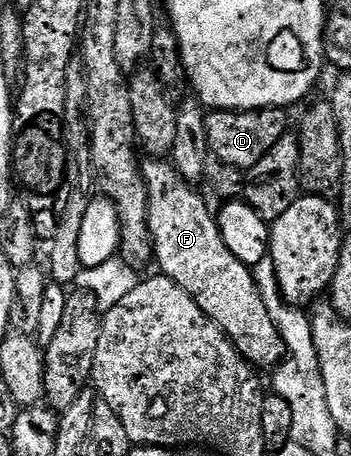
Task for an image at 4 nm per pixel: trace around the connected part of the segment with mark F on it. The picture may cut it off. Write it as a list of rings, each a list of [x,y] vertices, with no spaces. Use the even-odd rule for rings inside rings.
[[[149,158],[147,162],[143,164],[142,174],[148,190],[148,228],[152,234],[154,263],[155,266],[160,266],[157,267],[159,274],[173,279],[186,293],[190,293],[198,309],[202,309],[206,317],[210,317],[220,326],[224,336],[238,349],[238,353],[246,362],[257,369],[278,368],[286,356],[285,345],[274,321],[271,320],[270,313],[267,312],[267,305],[255,283],[253,268],[238,261],[238,257],[234,257],[234,253],[226,249],[226,241],[222,241],[217,216],[204,204],[203,197],[196,192],[197,188],[186,182],[171,162],[153,158]]]

